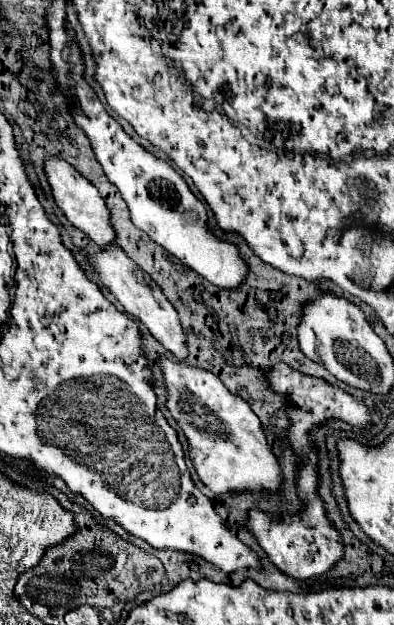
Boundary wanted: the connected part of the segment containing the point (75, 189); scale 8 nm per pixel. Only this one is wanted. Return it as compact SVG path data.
M49 155L49 159L45 159L45 163L43 163L43 171L45 171L45 177L51 185L53 199L59 205L59 209L65 213L69 223L73 223L75 227L85 231L87 237L91 241L99 243L99 245L113 243L115 241L115 231L111 227L109 211L107 211L107 205L101 199L99 191L83 175L79 175L75 171L75 167L71 167L71 163L63 161L59 155Z

